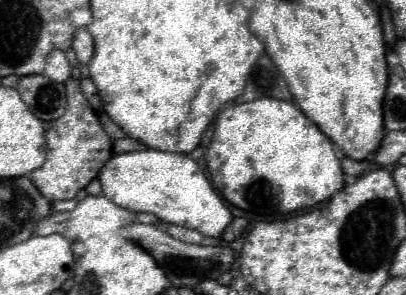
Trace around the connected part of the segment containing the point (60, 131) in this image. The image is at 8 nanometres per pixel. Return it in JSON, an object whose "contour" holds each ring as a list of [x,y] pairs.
{"contour":[[[69,78],[65,82],[65,88],[69,96],[67,112],[61,118],[57,118],[47,130],[47,160],[41,168],[29,174],[39,192],[51,202],[75,198],[79,190],[83,190],[93,178],[97,178],[99,170],[113,154],[113,142],[101,128],[97,114],[83,96],[79,80]]]}

